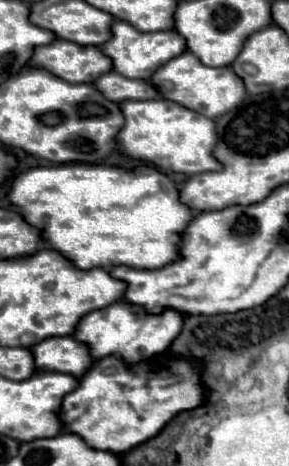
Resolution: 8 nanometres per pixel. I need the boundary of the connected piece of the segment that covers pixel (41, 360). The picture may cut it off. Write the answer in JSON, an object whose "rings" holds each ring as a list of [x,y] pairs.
{"rings":[[[70,335],[44,339],[32,347],[32,355],[38,371],[58,371],[74,377],[82,377],[94,363],[88,347]]]}

